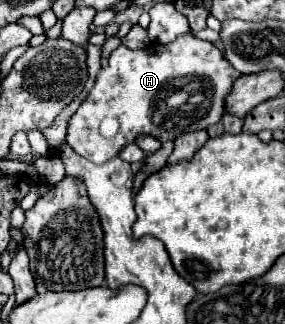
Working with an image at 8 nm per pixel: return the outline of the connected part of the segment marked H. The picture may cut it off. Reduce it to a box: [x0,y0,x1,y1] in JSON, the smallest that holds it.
[65,34,241,164]

